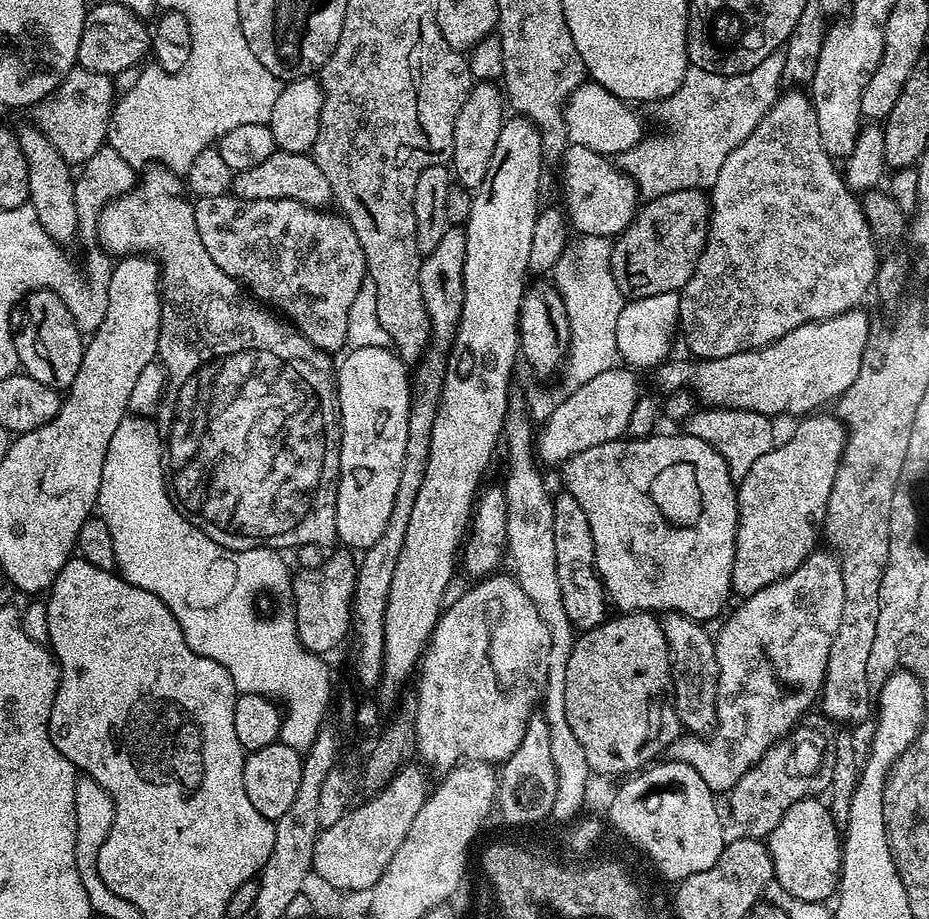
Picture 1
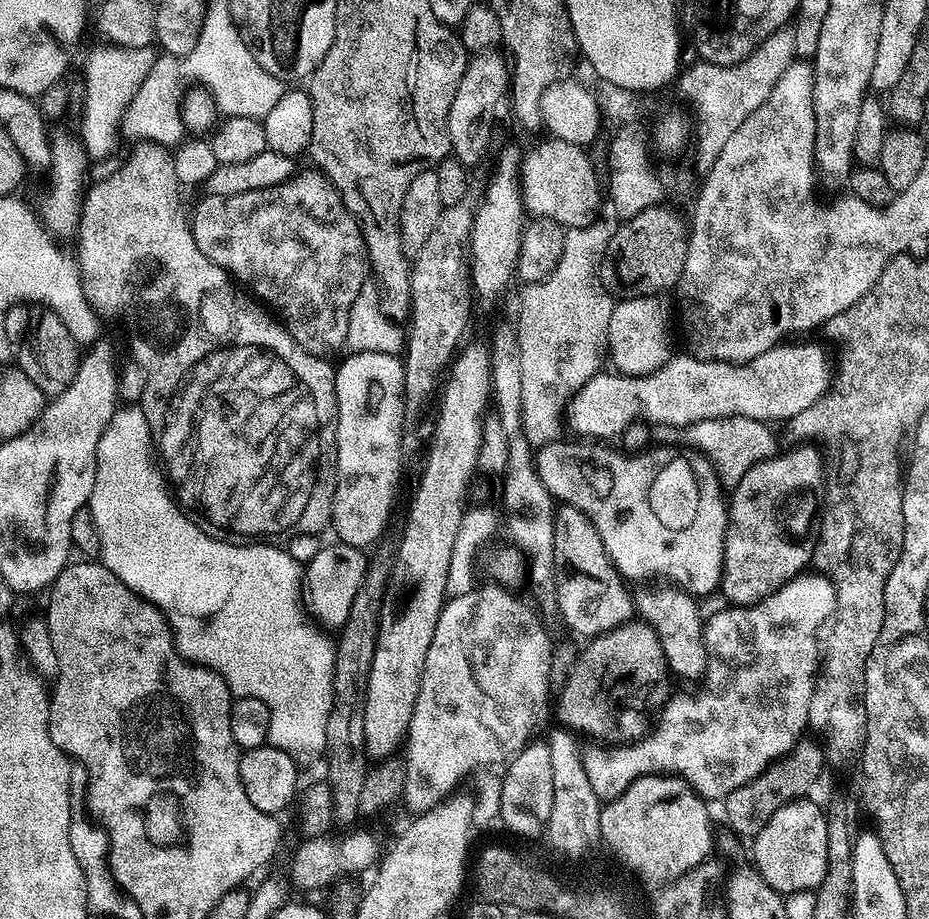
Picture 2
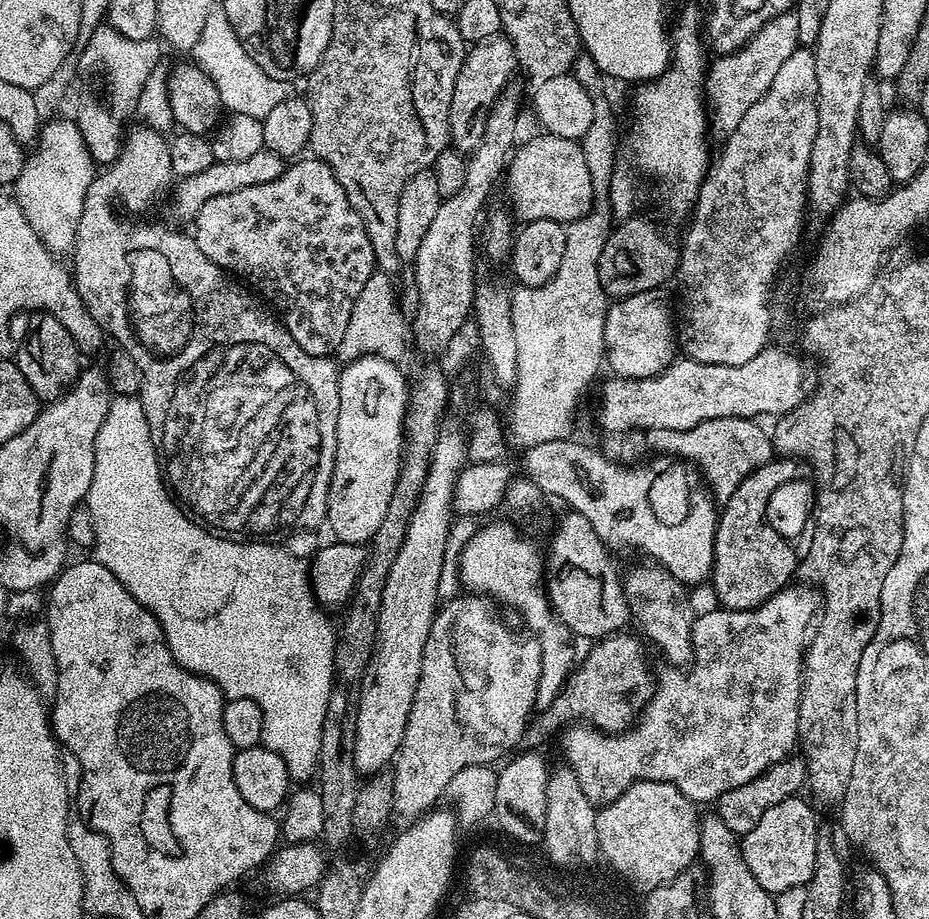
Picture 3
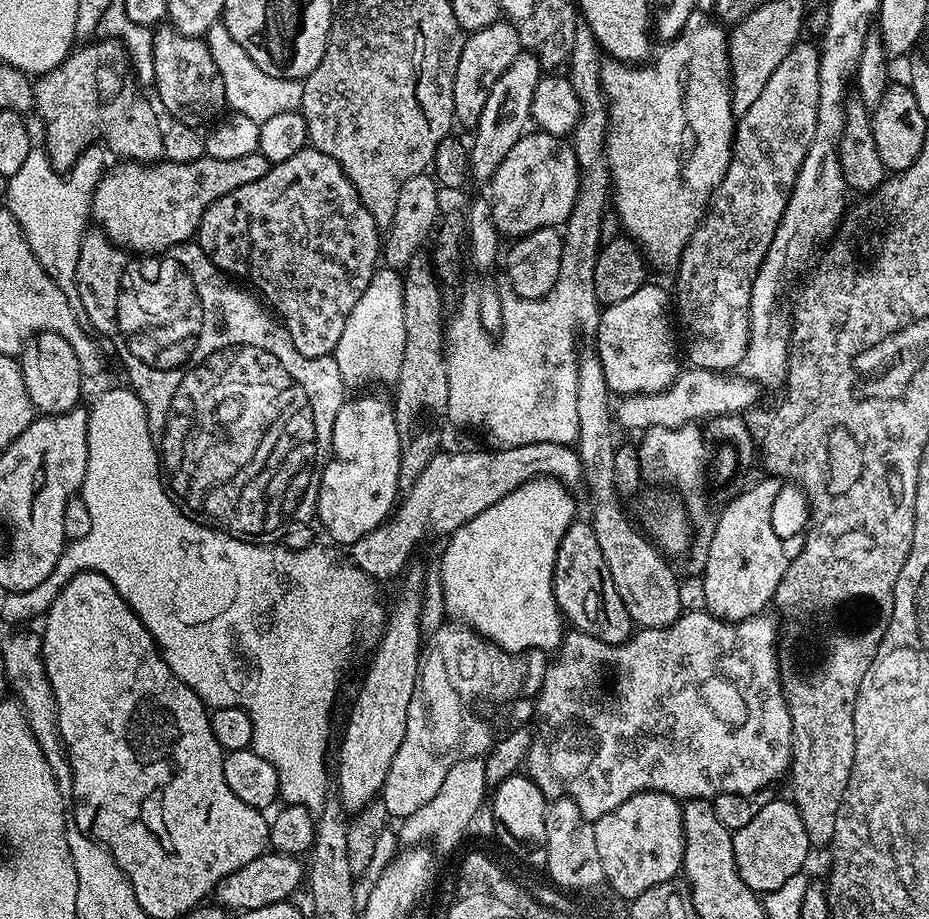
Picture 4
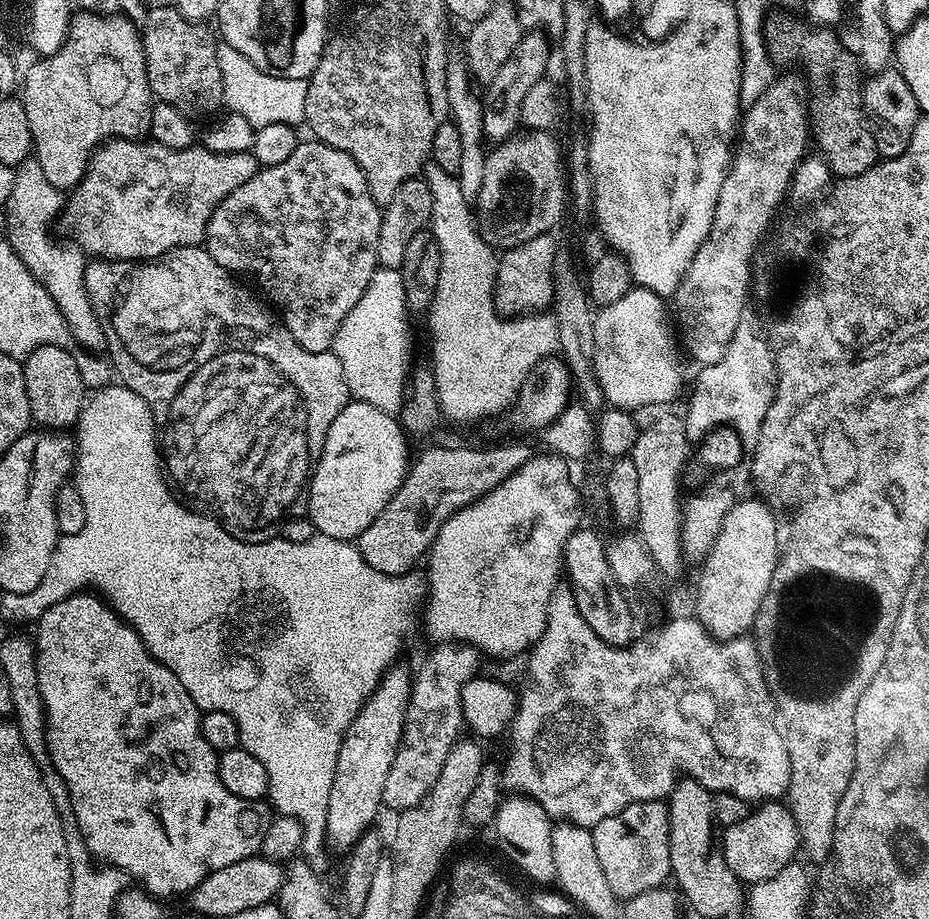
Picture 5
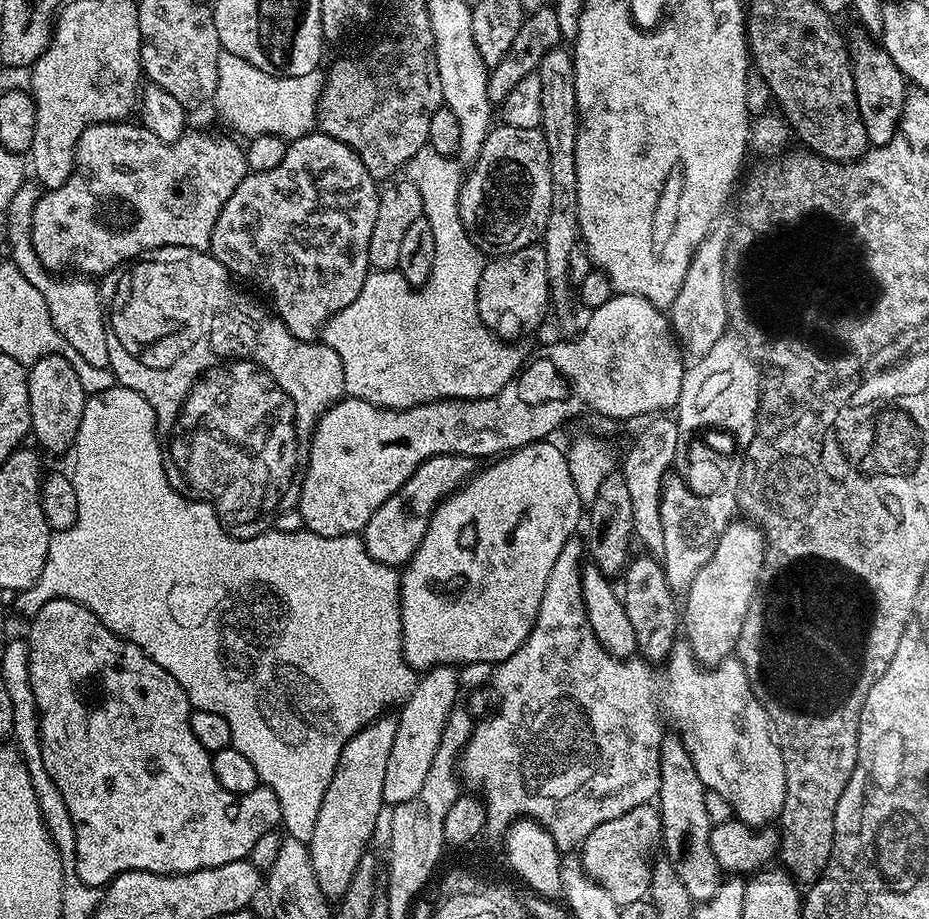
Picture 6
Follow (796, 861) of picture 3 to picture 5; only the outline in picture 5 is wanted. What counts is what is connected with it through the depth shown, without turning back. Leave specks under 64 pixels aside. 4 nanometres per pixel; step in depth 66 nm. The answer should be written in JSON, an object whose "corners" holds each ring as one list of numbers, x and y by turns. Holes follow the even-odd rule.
{"corners":[[764,802,757,808,760,808,757,812,756,809,749,811,748,816,742,818,742,822,734,822,734,826,723,829,722,839,719,841,726,858,726,866,734,870,734,874,744,886,774,878,774,874,793,863,801,851,798,826,787,803]]}

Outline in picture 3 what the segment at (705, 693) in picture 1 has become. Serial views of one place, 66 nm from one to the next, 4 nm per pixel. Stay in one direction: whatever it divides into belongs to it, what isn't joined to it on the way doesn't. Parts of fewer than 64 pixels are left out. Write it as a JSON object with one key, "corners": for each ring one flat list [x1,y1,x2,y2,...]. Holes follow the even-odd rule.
{"corners":[[640,562,637,568,632,568,623,577,624,597,628,603,628,611,634,624,637,624,668,658,672,666,691,665,692,654,692,621,694,611,688,601,689,589,674,578,668,569,660,567,655,562]]}

